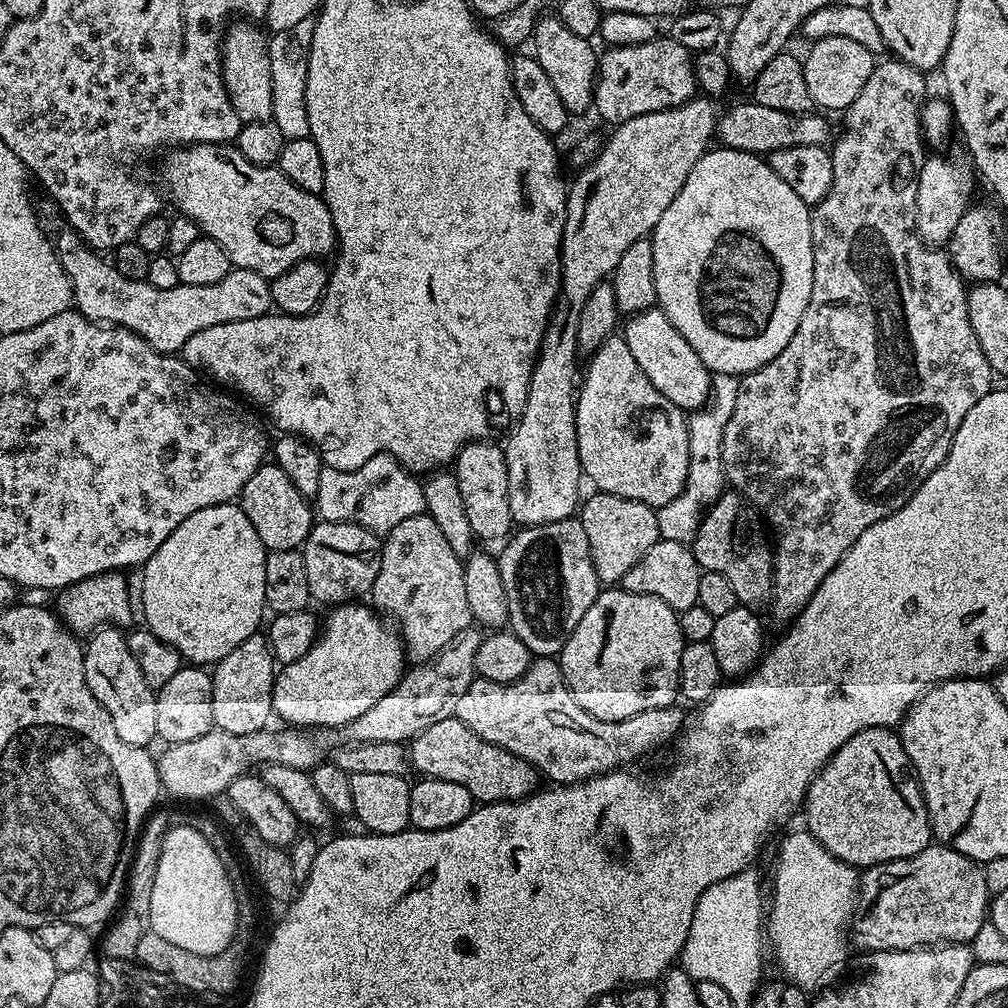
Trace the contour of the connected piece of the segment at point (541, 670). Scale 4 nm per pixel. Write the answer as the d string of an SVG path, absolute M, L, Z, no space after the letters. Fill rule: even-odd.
M536 658L522 678L509 684L473 680L458 701L455 716L470 726L478 738L510 750L510 754L522 758L541 777L549 776L553 785L563 786L581 784L591 776L635 765L635 760L655 750L656 740L671 741L679 737L685 720L678 709L673 706L642 710L634 718L602 722L574 702L555 659Z

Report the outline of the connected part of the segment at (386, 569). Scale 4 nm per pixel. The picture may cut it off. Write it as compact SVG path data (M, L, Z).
M427 511L398 522L383 537L380 549L382 566L374 578L371 607L396 619L407 659L413 665L427 664L473 623L470 602L466 602L464 560L450 550L450 542Z

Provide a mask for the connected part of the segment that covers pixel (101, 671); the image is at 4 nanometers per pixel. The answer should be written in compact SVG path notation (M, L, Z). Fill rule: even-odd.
M105 626L96 629L87 640L83 645L86 686L94 698L98 698L106 714L110 714L110 722L114 722L114 730L118 730L118 738L122 738L122 742L130 742L130 746L148 748L151 740L157 739L156 692L146 686L146 678L142 678L142 670L138 670L138 662L134 662L134 654L130 654L127 635L115 626Z

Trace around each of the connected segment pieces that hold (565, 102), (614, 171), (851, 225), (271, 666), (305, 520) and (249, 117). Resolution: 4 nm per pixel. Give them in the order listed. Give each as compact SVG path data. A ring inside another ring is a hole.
M545 14L536 24L531 43L536 44L534 55L536 60L546 70L550 82L554 82L554 90L558 90L562 98L562 106L566 106L569 114L584 112L593 107L596 95L596 72L598 69L598 52L592 49L592 40L578 38L560 21L559 15Z
M703 94L697 95L695 98L686 101L684 104L680 104L676 108L667 108L666 110L658 110L657 112L651 112L650 114L638 114L638 118L630 118L626 122L615 125L611 129L612 133L608 136L608 141L605 139L600 145L600 151L597 152L596 157L589 164L583 165L579 169L580 172L576 176L576 181L571 181L568 184L568 201L566 202L566 218L564 219L564 229L562 230L562 246L560 247L560 294L556 298L556 306L552 310L552 315L548 317L548 328L544 331L544 337L540 343L540 355L536 358L536 364L532 367L532 373L530 374L530 386L528 387L528 397L526 398L526 406L522 410L520 419L512 425L510 431L507 433L506 439L508 439L508 444L503 445L504 457L506 458L506 470L508 471L508 493L510 494L510 514L512 515L513 521L520 526L531 526L533 524L549 524L550 522L558 522L559 520L566 520L575 517L578 512L578 505L581 503L582 495L580 496L580 480L582 481L582 469L580 466L580 455L578 454L578 442L576 441L576 393L578 391L577 376L578 368L576 372L576 356L578 357L578 314L582 314L582 302L586 302L586 298L590 298L590 290L594 290L594 286L605 283L611 277L612 272L618 266L618 262L622 258L622 254L626 254L627 248L629 246L634 246L636 240L642 240L651 237L652 232L658 226L658 218L662 218L662 214L666 214L666 206L670 206L670 202L674 202L674 198L678 198L678 190L682 190L682 182L686 182L686 178L690 174L690 170L694 170L694 162L698 162L698 158L702 158L704 153L709 151L710 145L713 143L716 136L716 125L718 123L718 111L716 112L717 101L715 99L709 98Z
M895 58L887 59L877 63L870 78L866 78L866 86L862 86L858 98L854 98L854 102L850 102L850 106L844 109L844 129L841 132L839 129L830 148L833 170L830 190L811 209L814 286L810 290L806 314L802 314L802 322L798 322L798 330L794 330L794 338L786 342L782 354L766 362L766 366L739 377L734 412L722 434L722 462L727 483L755 506L774 537L770 612L783 622L796 619L798 613L810 602L814 590L822 586L826 574L830 574L846 550L854 546L862 530L874 526L874 522L906 506L920 483L948 457L952 439L954 434L958 434L962 418L966 418L973 406L978 406L980 399L994 388L992 367L990 362L986 362L986 354L982 354L982 346L978 338L974 338L974 329L970 326L965 281L956 272L947 251L925 244L916 233L918 174L926 159L926 141L924 133L920 131L920 109L926 99L926 76L906 62Z
M257 634L246 638L242 646L230 650L226 658L222 658L211 669L212 701L214 702L214 725L219 731L230 734L254 734L263 732L269 727L268 719L273 719L272 687L276 681L278 665L272 656L272 648L268 645L267 635Z
M265 462L259 470L250 474L250 482L242 486L238 497L240 509L250 518L250 526L258 530L258 538L262 538L269 552L278 550L297 550L308 540L314 523L314 508L309 497L304 496L286 478L286 470L282 470L275 462Z
M236 22L227 29L222 41L220 69L226 94L238 114L241 125L267 124L274 110L274 94L270 94L270 54L268 40L252 22Z

